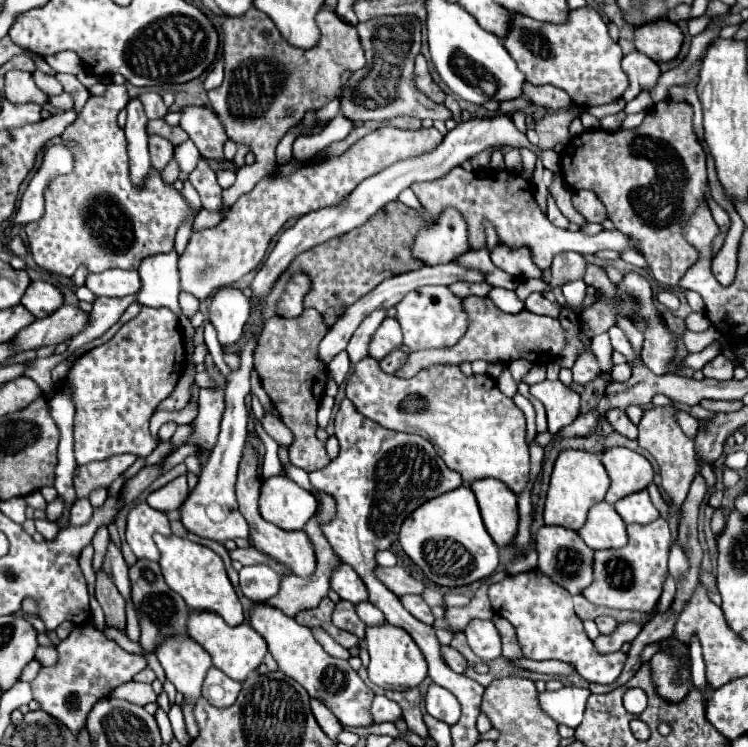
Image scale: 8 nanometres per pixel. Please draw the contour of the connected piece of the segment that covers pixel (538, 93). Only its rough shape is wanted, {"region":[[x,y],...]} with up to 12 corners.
{"region":[[529,86],[523,96],[537,106],[561,110],[571,104],[557,86]]}

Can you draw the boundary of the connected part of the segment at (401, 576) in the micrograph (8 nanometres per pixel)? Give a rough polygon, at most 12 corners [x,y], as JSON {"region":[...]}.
{"region":[[377,566],[373,574],[397,596],[421,594],[423,584],[401,566]]}

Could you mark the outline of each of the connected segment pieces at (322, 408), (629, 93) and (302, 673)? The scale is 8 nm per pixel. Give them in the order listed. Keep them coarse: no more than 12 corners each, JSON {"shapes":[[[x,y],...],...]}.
{"shapes":[[[323,396],[317,412],[318,427],[325,429],[331,419],[335,398]],[[641,52],[623,58],[629,88],[623,100],[657,86],[661,68]],[[253,602],[249,624],[279,670],[343,724],[373,724],[375,694],[279,608]]]}

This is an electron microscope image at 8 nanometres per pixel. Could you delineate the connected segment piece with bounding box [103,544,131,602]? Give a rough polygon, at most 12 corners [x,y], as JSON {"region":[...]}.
{"region":[[109,544],[103,568],[125,602],[131,602],[127,564],[117,546]]}

